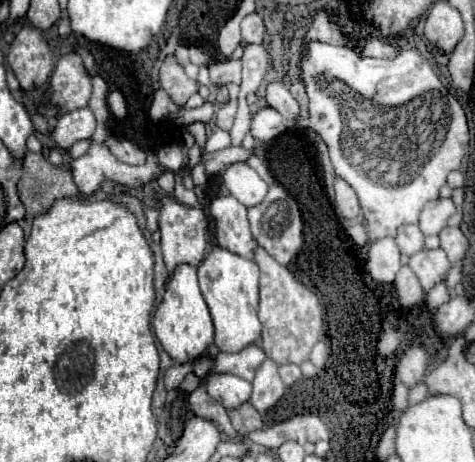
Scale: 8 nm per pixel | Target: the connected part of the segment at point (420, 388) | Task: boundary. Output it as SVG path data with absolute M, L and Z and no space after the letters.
M420 382L420 384L416 384L416 386L412 386L412 388L410 388L408 404L410 404L410 406L414 406L414 404L418 404L418 402L426 400L426 398L428 398L428 390L426 390L426 386Z

